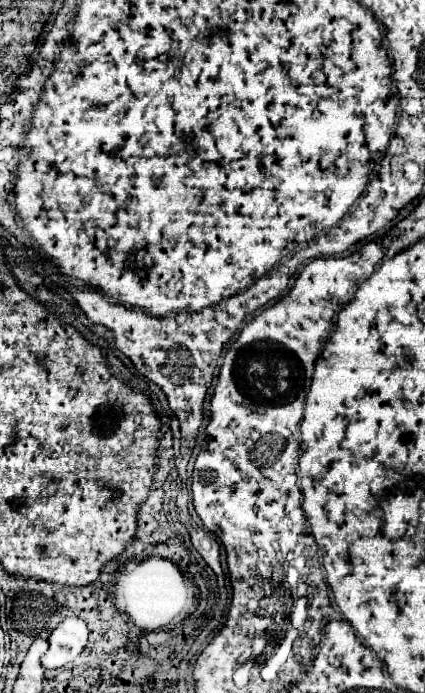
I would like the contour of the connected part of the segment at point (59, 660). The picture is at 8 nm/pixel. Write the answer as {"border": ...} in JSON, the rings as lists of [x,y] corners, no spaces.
{"border":[[[80,618],[62,620],[48,638],[48,652],[40,658],[44,668],[62,668],[72,662],[86,646],[88,628]]]}

